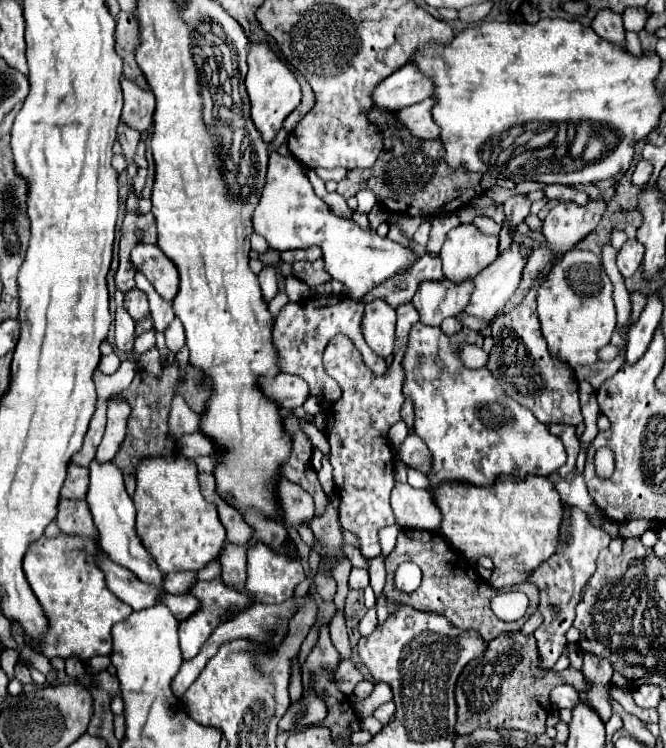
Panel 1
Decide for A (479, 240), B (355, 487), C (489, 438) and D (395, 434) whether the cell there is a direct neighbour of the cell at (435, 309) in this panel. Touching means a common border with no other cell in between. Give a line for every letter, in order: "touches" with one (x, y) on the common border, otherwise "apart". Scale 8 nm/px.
A: touches (457, 283)
B: touches (416, 309)
C: touches (428, 324)
D: apart

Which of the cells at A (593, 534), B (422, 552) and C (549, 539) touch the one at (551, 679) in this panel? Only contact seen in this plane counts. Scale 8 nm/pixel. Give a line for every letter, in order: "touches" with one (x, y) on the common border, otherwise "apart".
A: touches (538, 655)
B: touches (503, 632)
C: apart

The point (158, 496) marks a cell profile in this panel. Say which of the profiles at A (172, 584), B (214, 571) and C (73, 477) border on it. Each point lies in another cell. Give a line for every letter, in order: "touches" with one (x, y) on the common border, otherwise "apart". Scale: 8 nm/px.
A: touches (180, 570)
B: touches (207, 564)
C: apart

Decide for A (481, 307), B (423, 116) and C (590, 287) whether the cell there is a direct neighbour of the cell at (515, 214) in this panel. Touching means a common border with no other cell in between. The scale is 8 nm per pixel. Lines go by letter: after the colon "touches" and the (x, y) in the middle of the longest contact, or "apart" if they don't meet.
A: touches (506, 248)
B: apart
C: apart

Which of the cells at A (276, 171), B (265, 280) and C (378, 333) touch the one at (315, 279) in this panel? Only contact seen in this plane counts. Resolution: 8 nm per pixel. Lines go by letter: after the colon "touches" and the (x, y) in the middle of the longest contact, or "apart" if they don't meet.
A: touches (325, 269)
B: apart
C: apart

